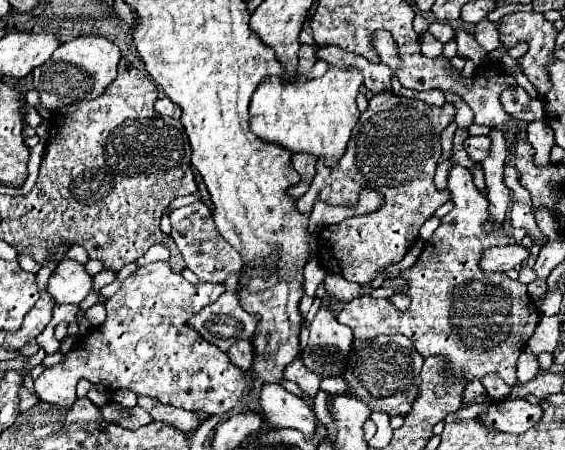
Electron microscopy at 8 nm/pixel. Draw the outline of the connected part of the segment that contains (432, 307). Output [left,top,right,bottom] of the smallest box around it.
[383,164,541,386]

